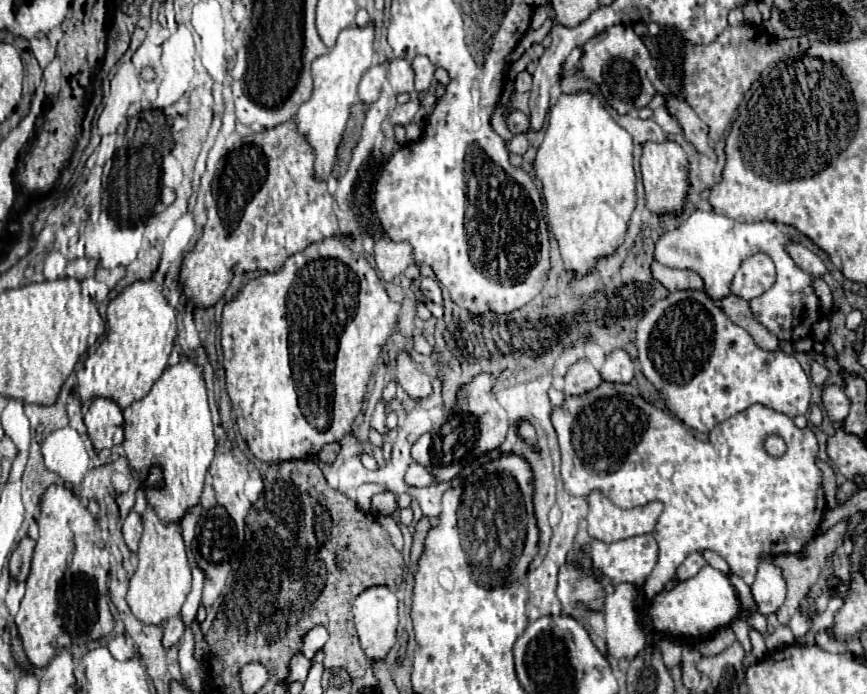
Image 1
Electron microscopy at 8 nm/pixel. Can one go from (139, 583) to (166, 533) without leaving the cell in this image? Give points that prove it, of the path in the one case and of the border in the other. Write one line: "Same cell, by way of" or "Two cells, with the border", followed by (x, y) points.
Same cell, by way of (155, 585), (156, 563), (168, 543)

